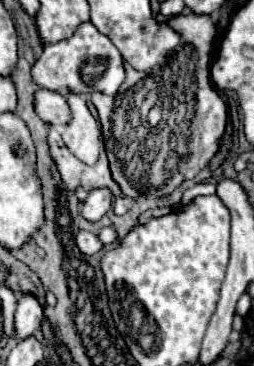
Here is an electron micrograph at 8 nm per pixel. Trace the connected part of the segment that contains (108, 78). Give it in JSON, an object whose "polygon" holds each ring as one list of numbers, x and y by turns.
{"polygon":[[84,22,82,26,78,26,72,38,46,46,42,58,32,66,34,82,58,94,66,94,66,90,74,94,92,94,94,90,104,94,116,94,124,82,124,76,126,70,124,70,122,54,110,42,108,36,100,34,94,28,92,22]]}

